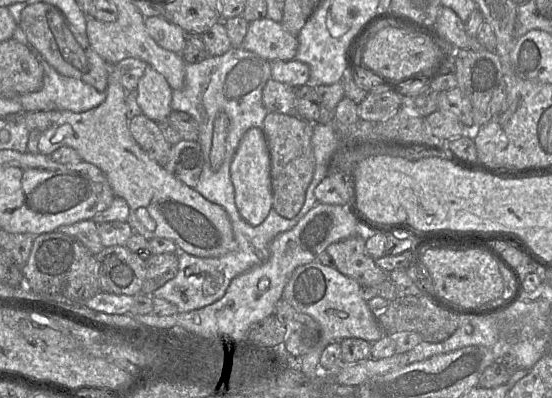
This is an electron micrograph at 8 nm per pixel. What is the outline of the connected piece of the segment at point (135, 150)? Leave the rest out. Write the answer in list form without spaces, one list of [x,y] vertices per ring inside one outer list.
[[[111,67],[107,79],[106,99],[99,106],[86,112],[54,110],[58,112],[59,117],[50,128],[41,133],[38,142],[39,153],[50,156],[58,148],[67,146],[75,149],[83,161],[97,166],[105,174],[115,196],[123,198],[128,203],[128,224],[134,232],[146,239],[170,239],[178,248],[197,257],[219,257],[227,254],[236,247],[228,213],[222,206],[208,201],[194,188],[169,173],[137,144],[128,128],[129,120],[125,114],[126,93]]]

